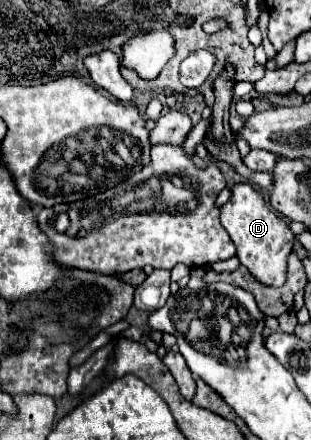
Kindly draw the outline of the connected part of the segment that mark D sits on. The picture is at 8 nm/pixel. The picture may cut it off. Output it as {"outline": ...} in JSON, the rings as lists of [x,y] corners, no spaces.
{"outline":[[[235,183],[231,187],[231,199],[221,207],[221,225],[235,243],[241,265],[245,265],[257,281],[271,287],[281,287],[285,283],[285,261],[293,251],[295,235],[287,221],[273,211],[255,187],[249,183]]]}

